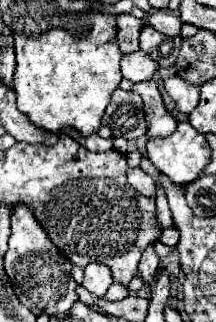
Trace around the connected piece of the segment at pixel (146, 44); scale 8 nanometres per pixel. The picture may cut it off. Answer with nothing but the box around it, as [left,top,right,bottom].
[140,26,182,68]

